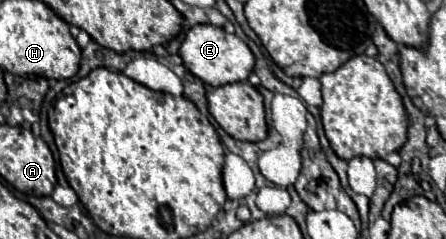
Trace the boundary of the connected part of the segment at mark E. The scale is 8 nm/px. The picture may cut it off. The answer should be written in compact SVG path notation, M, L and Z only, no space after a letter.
M195 25L187 35L179 49L183 65L197 75L203 83L211 87L221 87L237 81L247 81L255 67L255 55L251 53L249 45L239 39L237 35L225 33L221 27L215 25Z

